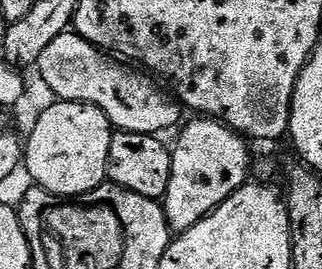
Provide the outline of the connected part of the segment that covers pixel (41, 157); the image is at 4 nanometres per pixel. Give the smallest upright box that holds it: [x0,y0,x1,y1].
[23,100,114,199]

